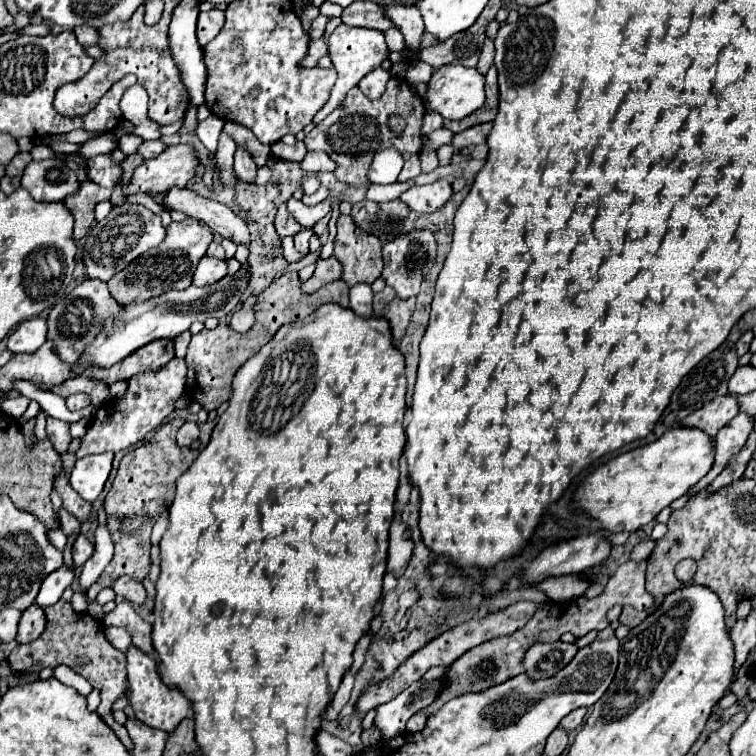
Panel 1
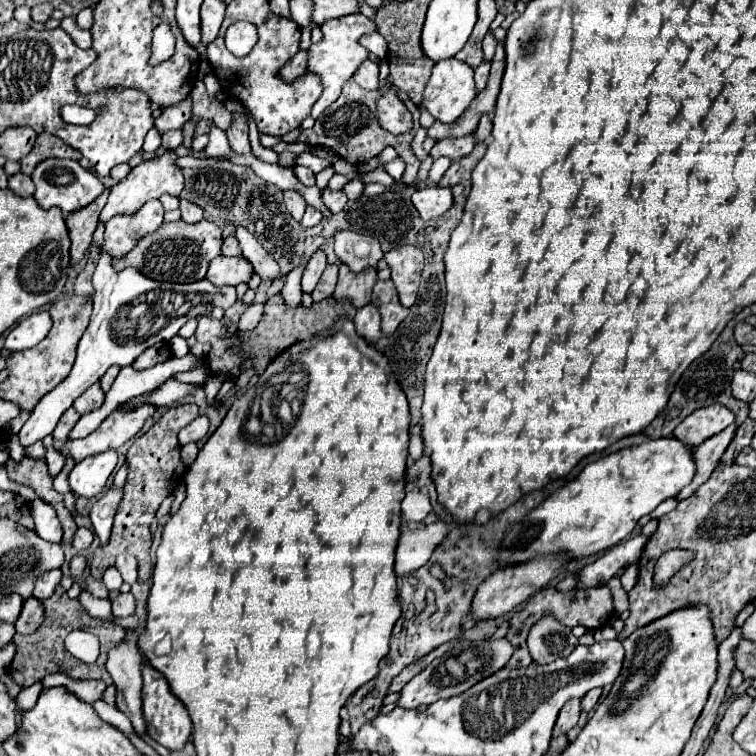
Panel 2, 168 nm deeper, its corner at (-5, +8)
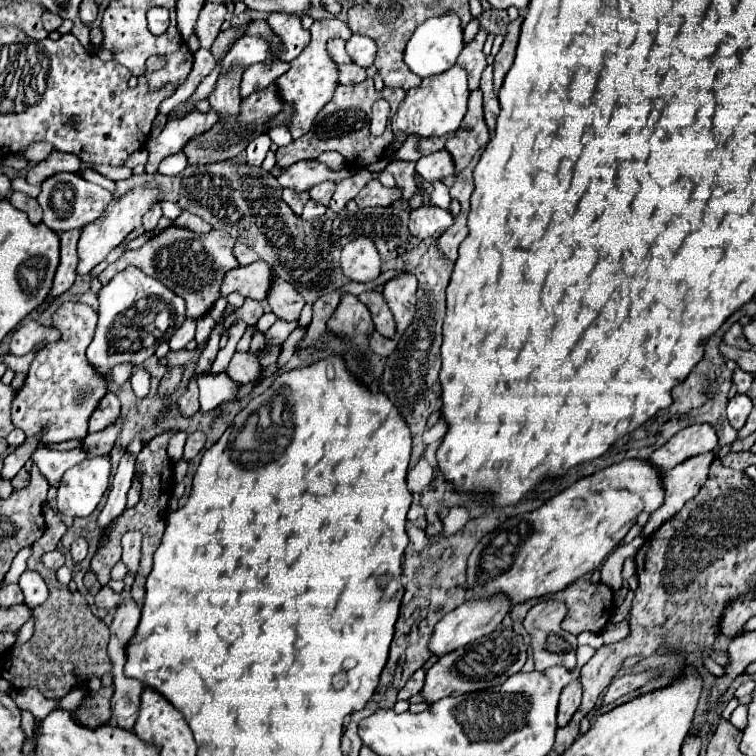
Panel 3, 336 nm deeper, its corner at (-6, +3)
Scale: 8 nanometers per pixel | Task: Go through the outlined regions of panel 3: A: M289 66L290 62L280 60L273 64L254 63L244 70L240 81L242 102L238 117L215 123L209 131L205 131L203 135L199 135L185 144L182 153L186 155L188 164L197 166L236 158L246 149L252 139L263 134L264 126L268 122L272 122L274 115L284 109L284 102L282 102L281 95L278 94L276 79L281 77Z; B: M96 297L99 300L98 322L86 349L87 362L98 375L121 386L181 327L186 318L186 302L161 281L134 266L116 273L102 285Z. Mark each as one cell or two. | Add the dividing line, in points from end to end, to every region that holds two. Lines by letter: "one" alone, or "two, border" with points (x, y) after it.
A: two, border (275, 82), (273, 81), (263, 88), (254, 90), (242, 98)
B: two, border (135, 368), (129, 362), (120, 362), (110, 371), (109, 378)

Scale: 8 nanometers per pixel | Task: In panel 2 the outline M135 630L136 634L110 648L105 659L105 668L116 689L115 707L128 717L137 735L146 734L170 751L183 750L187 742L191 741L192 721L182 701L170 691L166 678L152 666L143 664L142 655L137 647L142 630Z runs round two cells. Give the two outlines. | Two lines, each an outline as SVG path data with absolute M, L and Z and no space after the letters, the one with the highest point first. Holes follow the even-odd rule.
M141 629L136 634L117 643L108 650L105 668L116 689L115 707L128 717L135 733L145 734L145 720L142 712L141 692L143 687L142 655L138 651L137 640Z
M145 664L141 671L143 678L141 700L145 734L170 751L183 750L187 742L191 741L191 734L193 733L193 725L188 711L186 711L182 701L172 694L168 681L163 675L160 675L158 670Z

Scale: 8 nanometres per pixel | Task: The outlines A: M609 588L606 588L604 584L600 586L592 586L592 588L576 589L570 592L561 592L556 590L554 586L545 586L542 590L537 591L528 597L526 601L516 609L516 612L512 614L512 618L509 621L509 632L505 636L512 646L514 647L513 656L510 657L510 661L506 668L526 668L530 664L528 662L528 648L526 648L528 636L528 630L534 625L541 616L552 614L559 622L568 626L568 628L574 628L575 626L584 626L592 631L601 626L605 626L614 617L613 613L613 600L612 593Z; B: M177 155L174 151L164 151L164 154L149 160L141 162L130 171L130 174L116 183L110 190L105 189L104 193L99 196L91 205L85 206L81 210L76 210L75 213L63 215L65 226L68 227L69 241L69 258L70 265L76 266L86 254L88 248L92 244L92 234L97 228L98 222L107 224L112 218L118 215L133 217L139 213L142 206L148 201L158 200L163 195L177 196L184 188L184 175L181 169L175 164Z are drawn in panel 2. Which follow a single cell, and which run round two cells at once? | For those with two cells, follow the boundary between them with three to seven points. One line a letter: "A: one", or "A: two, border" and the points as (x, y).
A: one
B: two, border (109, 190), (104, 205), (99, 211), (97, 218), (99, 221)

